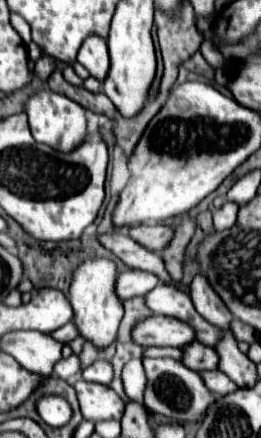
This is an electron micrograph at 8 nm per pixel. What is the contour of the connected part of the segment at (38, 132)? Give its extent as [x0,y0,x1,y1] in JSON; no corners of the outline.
[25,91,87,151]

